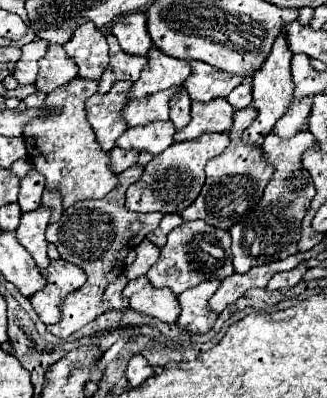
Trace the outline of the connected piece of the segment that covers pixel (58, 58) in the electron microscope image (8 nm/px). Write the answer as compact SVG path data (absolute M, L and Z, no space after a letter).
M49 45L47 55L39 61L39 75L35 87L43 93L55 91L77 77L77 63L65 53L61 45Z

